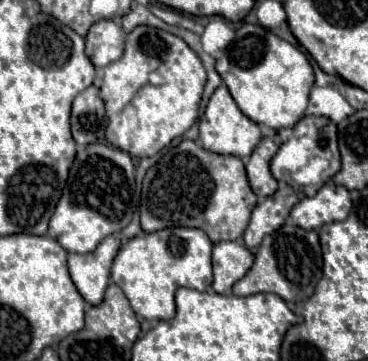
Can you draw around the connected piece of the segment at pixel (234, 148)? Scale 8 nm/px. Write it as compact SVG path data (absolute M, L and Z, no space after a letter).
M220 85L210 101L208 107L204 111L204 117L200 119L200 143L206 151L212 153L220 153L220 155L236 155L236 157L248 157L256 143L262 139L262 133L258 129L258 125L254 121L250 121L236 105L236 101L232 99L230 91L226 85Z

